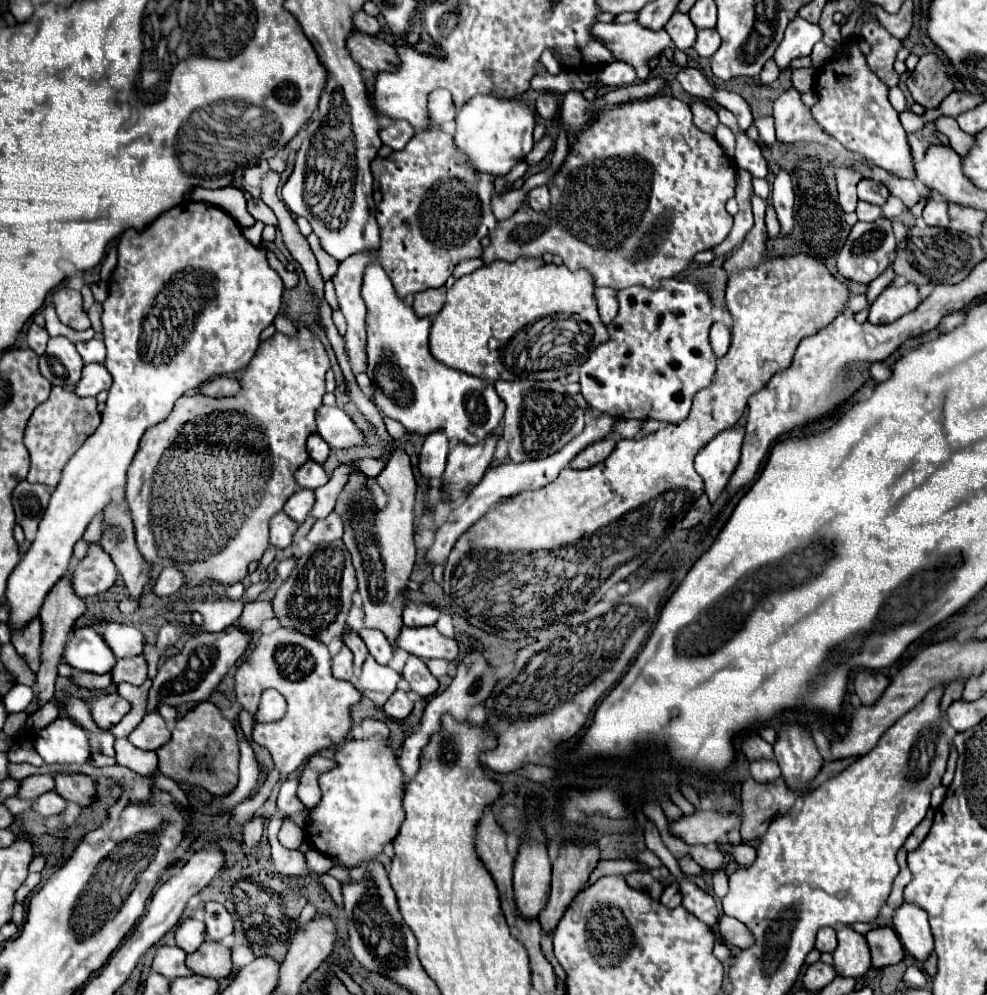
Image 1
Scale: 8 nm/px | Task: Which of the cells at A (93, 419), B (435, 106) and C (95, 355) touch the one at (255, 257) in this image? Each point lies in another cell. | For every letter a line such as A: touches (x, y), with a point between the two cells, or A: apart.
A: touches (76, 451)
B: apart
C: touches (105, 348)

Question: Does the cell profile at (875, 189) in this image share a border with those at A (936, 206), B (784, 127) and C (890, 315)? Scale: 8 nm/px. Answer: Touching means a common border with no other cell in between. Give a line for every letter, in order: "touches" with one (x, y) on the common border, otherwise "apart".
A: apart
B: apart
C: apart

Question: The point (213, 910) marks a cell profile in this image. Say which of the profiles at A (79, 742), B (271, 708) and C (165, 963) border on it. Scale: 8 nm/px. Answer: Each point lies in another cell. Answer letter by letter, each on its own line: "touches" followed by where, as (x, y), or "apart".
A: apart
B: apart
C: apart

